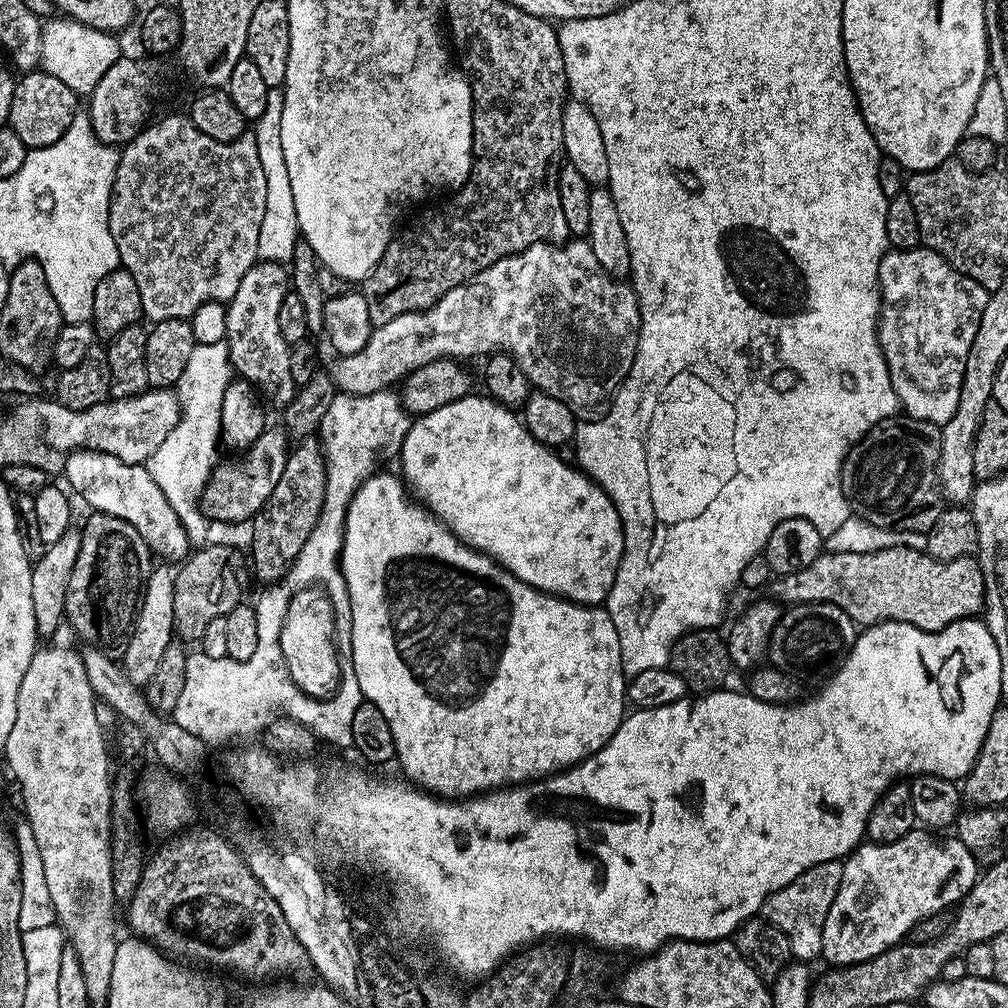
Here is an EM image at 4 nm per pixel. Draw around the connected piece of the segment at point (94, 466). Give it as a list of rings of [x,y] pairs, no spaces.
[[[77,450],[65,460],[62,476],[68,479],[67,487],[73,493],[76,491],[89,504],[89,509],[130,522],[130,526],[134,526],[134,530],[142,534],[149,548],[164,555],[161,557],[180,562],[189,555],[190,543],[186,530],[178,514],[170,506],[166,494],[162,494],[144,464],[127,464],[105,452]]]

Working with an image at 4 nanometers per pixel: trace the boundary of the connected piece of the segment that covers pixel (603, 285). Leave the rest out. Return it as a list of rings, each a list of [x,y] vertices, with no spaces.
[[[572,238],[563,244],[541,242],[531,244],[529,248],[524,248],[520,252],[510,252],[498,262],[491,264],[489,268],[481,270],[471,280],[463,284],[453,284],[452,289],[446,294],[442,294],[442,298],[435,300],[429,308],[424,308],[421,312],[403,312],[394,318],[390,318],[390,322],[375,325],[366,346],[362,346],[362,350],[357,352],[341,355],[339,357],[340,361],[334,366],[331,365],[330,371],[332,380],[339,391],[347,392],[350,395],[372,395],[375,391],[391,389],[393,386],[399,385],[404,377],[409,376],[414,370],[418,370],[418,366],[426,366],[426,362],[434,362],[445,358],[465,358],[464,356],[481,356],[481,358],[484,358],[501,348],[505,353],[511,353],[513,359],[516,360],[517,369],[524,372],[533,389],[556,396],[576,414],[592,411],[592,413],[595,413],[611,401],[617,388],[626,378],[626,374],[636,357],[639,337],[640,307],[638,306],[636,291],[632,289],[631,283],[627,279],[617,278],[609,274],[602,266],[602,262],[598,262],[598,258],[594,258],[594,250],[588,244],[587,239]]]

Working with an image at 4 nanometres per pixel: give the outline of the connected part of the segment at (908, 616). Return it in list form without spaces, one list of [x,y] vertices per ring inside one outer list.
[[[892,546],[874,553],[836,553],[825,551],[806,570],[773,579],[770,588],[780,592],[785,605],[826,602],[838,606],[857,626],[871,626],[885,620],[897,620],[920,628],[923,632],[940,632],[955,620],[975,617],[984,607],[984,579],[979,559],[963,556],[953,560],[936,560],[927,551]]]

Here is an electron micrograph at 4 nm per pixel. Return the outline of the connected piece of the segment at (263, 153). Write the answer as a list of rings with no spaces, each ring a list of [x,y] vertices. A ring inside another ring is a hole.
[[[270,88],[266,96],[266,107],[254,122],[252,135],[258,146],[258,160],[266,174],[266,209],[258,232],[258,258],[261,261],[287,263],[291,261],[294,246],[300,239],[297,226],[297,211],[294,210],[294,194],[290,190],[290,174],[287,173],[286,158],[282,151],[282,106],[284,89]]]

